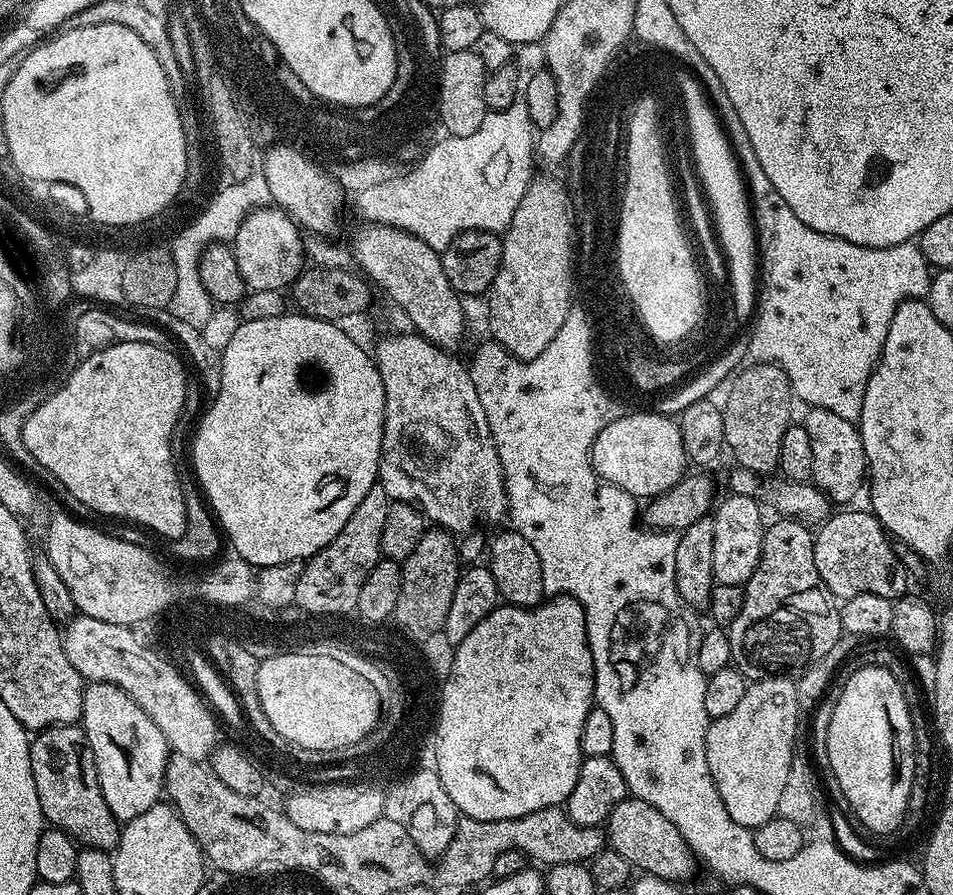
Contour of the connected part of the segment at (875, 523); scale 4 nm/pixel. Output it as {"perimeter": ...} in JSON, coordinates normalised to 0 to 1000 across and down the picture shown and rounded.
{"perimeter":[[[890,570],[874,571],[854,594],[854,632],[858,632],[863,650],[882,672],[900,664],[921,664],[937,673],[943,670],[954,660],[955,644],[940,621],[937,604],[930,598],[923,580],[911,570],[886,571]]]}

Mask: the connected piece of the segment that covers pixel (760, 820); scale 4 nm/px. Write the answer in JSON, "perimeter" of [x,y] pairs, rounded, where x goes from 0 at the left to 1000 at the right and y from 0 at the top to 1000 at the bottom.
{"perimeter":[[[827,753],[788,761],[783,775],[779,775],[773,792],[758,802],[747,804],[743,810],[741,851],[745,856],[749,878],[753,878],[753,887],[762,901],[762,909],[766,909],[766,914],[770,914],[770,918],[774,918],[774,923],[780,925],[791,927],[815,911],[816,896],[829,866],[831,845],[837,837],[835,817],[839,813],[838,801],[841,802],[842,794],[835,763],[836,761]]]}

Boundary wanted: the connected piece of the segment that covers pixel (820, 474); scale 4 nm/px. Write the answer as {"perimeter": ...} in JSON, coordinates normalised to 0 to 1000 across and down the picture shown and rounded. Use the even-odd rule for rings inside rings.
{"perimeter":[[[849,455],[848,460],[842,466],[842,473],[846,485],[850,488],[850,504],[854,507],[854,525],[851,540],[856,542],[865,551],[874,564],[886,565],[889,559],[894,559],[902,550],[902,544],[908,544],[911,513],[905,498],[901,477],[893,469],[879,467],[879,463],[871,463],[871,458]]]}

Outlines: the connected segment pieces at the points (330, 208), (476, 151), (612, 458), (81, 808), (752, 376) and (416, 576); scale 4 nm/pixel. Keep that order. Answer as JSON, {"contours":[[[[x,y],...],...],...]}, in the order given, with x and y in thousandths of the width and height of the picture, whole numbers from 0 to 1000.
{"contours":[[[[285,163],[276,171],[275,191],[284,225],[291,232],[297,232],[316,256],[327,259],[348,259],[357,246],[361,232],[361,215],[357,206],[336,183],[306,165]]],[[[539,114],[533,121],[523,121],[513,124],[512,128],[506,132],[506,141],[502,141],[502,145],[497,145],[497,150],[489,150],[488,152],[471,152],[467,151],[459,161],[452,162],[449,168],[453,174],[448,174],[449,183],[445,183],[445,188],[441,188],[441,192],[437,192],[437,197],[428,197],[428,201],[411,201],[411,206],[399,206],[399,210],[390,210],[390,215],[373,216],[374,232],[383,242],[383,247],[391,250],[407,250],[410,255],[420,255],[424,259],[434,261],[439,266],[443,266],[443,270],[447,270],[451,276],[465,279],[472,275],[476,265],[485,261],[487,258],[510,258],[517,261],[528,260],[529,256],[537,250],[539,237],[544,235],[544,228],[548,226],[549,218],[552,217],[556,197],[560,193],[558,185],[558,170],[560,174],[560,152],[558,156],[558,147],[560,149],[560,140],[556,127],[550,122],[550,116]]],[[[687,458],[666,459],[641,472],[621,499],[621,520],[629,532],[668,556],[685,556],[703,547],[720,532],[721,518],[712,473]]],[[[83,808],[41,815],[31,827],[31,860],[36,878],[40,878],[44,909],[54,924],[65,926],[88,947],[121,949],[128,921],[115,909],[115,901],[111,901],[111,892],[107,892],[99,842]]],[[[786,406],[771,417],[767,444],[760,459],[760,495],[775,522],[794,530],[813,528],[817,524],[816,498],[821,498],[821,485],[825,485],[828,474],[832,473],[831,451],[831,432],[815,407]]],[[[458,588],[445,596],[443,606],[434,610],[434,619],[422,627],[422,664],[418,664],[420,696],[431,706],[444,708],[458,703],[468,686],[472,686],[472,668],[485,638],[483,621],[478,618],[475,596]]]]}

